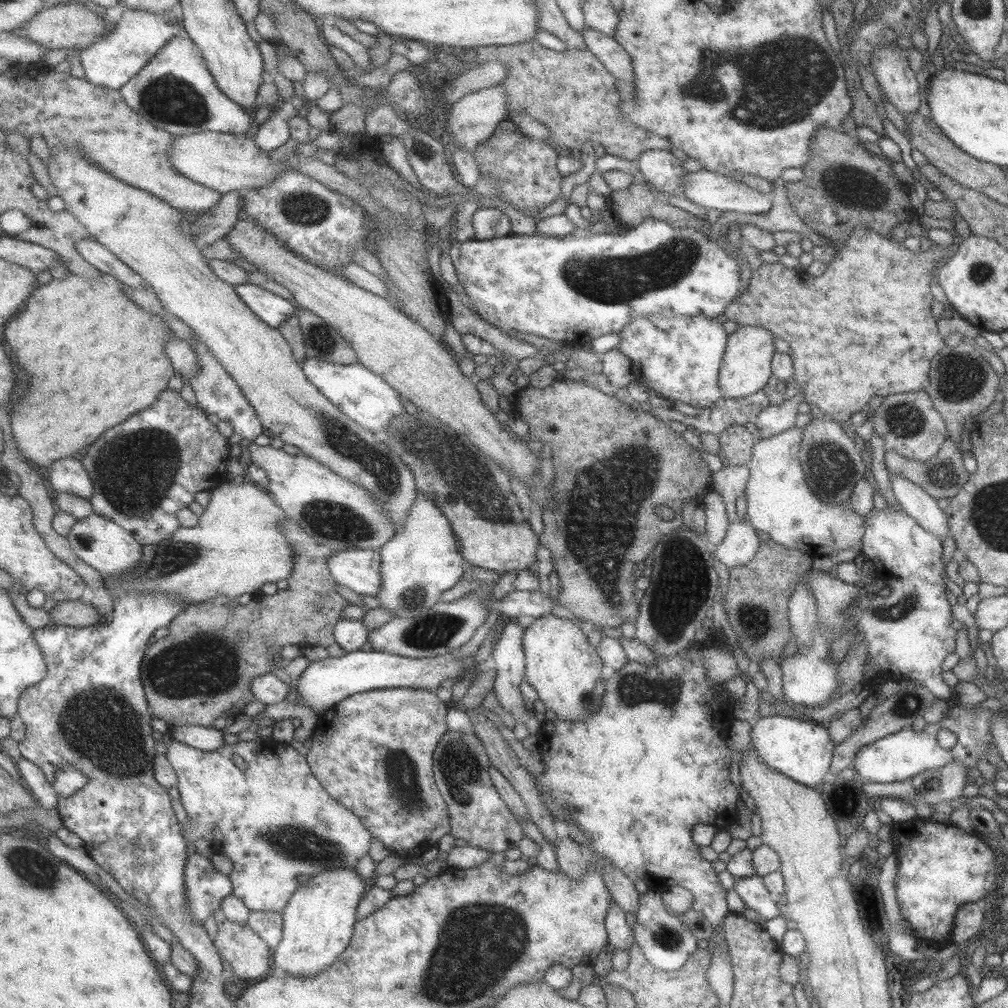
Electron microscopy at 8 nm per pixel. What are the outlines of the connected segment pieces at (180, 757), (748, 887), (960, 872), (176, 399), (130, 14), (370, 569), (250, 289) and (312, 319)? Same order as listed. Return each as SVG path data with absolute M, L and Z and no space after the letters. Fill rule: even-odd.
M271 739L239 741L235 745L225 744L213 752L195 749L177 741L172 741L167 747L165 756L177 771L179 799L190 818L189 824L182 826L184 837L188 842L205 838L217 848L223 848L221 852L235 864L229 875L233 883L232 893L252 911L283 913L302 885L299 882L301 874L313 877L328 870L357 866L376 842L374 834L359 816L329 794L312 771L308 758L303 754L300 756L291 744L277 744ZM235 756L245 760L249 768L237 768L233 762Z
M759 875L738 877L732 888L742 900L744 907L758 912L766 920L779 915L775 897L765 888Z
M915 818L907 822L891 825L890 841L892 852L897 855L897 870L893 877L899 910L903 918L913 927L914 936L921 940L933 940L933 942L951 942L951 930L954 925L954 916L958 906L964 902L984 900L992 890L996 880L996 857L992 848L984 843L977 835L968 833L957 826L950 825L943 818L932 819Z
M171 389L164 390L157 397L157 402L153 406L145 410L138 411L131 415L127 422L121 425L114 426L111 430L107 430L107 434L99 437L97 442L94 442L86 451L82 461L86 464L87 470L93 479L96 486L96 491L91 498L92 505L95 512L102 514L104 517L110 518L113 522L119 523L125 530L130 531L131 534L143 545L154 545L161 541L168 541L178 530L182 527L180 518L177 513L183 508L187 508L189 504L195 502L197 492L207 491L211 493L217 488L223 486L224 482L229 481L228 464L231 460L231 450L229 449L229 440L223 436L218 429L217 424L212 424L207 418L207 413L197 404L191 405L189 402L183 400L183 396L179 392Z
M172 9L165 14L153 14L144 10L123 11L118 27L97 40L93 46L80 53L84 77L97 86L106 86L115 90L122 89L132 78L150 63L150 60L173 38L185 29L179 25L183 16L179 9Z
M376 550L338 551L328 560L329 570L337 583L359 595L376 596L382 589L382 553Z
M243 283L234 287L247 306L275 329L279 329L281 324L299 309L293 301L256 284Z
M299 309L308 356L327 362L359 363L357 351L333 326L314 312Z

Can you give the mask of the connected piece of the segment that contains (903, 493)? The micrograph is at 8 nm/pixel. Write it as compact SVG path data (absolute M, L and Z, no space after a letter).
M896 474L888 476L890 489L904 513L910 516L923 530L944 541L950 532L946 521L946 512L939 508L936 498L903 477L897 477Z

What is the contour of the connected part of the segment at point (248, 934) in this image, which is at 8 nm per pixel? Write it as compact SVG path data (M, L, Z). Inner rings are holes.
M225 919L218 925L214 943L241 979L261 978L275 972L273 948L248 924Z

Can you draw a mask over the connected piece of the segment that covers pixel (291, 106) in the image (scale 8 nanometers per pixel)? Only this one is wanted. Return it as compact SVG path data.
M295 94L289 101L281 102L273 108L270 117L256 132L258 145L266 151L277 150L291 139L291 120L304 114L303 101Z

